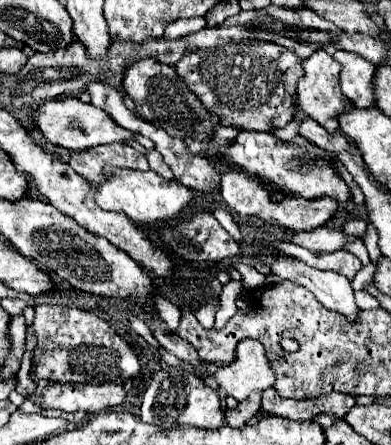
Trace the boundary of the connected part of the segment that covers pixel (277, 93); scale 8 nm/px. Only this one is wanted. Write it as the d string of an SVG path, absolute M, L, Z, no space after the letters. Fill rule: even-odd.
M251 39L239 43L223 43L221 47L213 49L185 51L185 55L175 63L175 73L205 105L205 109L219 119L219 125L273 133L273 129L281 129L293 119L293 87L297 77L301 77L301 59L293 57L293 53L287 49L281 49L281 45Z

